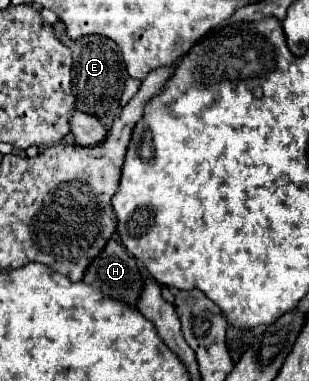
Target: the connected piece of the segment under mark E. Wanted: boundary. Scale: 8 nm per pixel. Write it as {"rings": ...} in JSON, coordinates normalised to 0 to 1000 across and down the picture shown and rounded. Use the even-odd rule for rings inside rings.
{"rings":[[[188,52],[175,63],[181,94],[194,105],[207,105],[207,115],[233,131],[239,142],[239,178],[233,178],[233,241],[246,252],[246,283],[285,299],[304,299],[317,310],[330,310],[343,325],[356,325],[382,294],[388,294],[388,268],[382,268],[382,247],[395,241],[401,210],[408,210],[408,189],[401,189],[401,168],[395,168],[395,142],[382,131],[382,121],[330,94],[278,94],[259,105],[233,105],[214,89],[207,63]]]}

